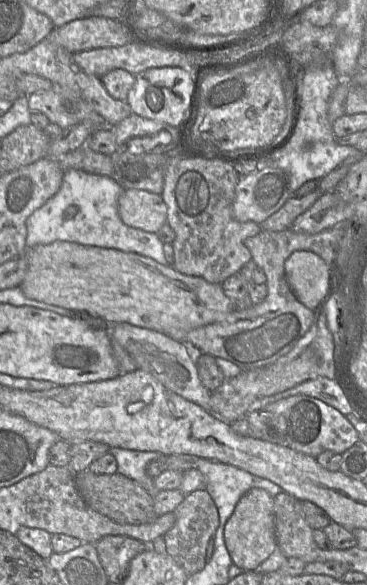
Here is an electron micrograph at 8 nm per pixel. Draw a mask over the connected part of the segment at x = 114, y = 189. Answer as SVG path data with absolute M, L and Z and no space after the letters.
M78 169L65 171L59 191L26 220L27 249L55 241L67 241L133 252L150 257L162 265L170 266L164 255L164 243L156 233L130 227L121 220L118 213L118 198L124 190L110 176L92 174Z

